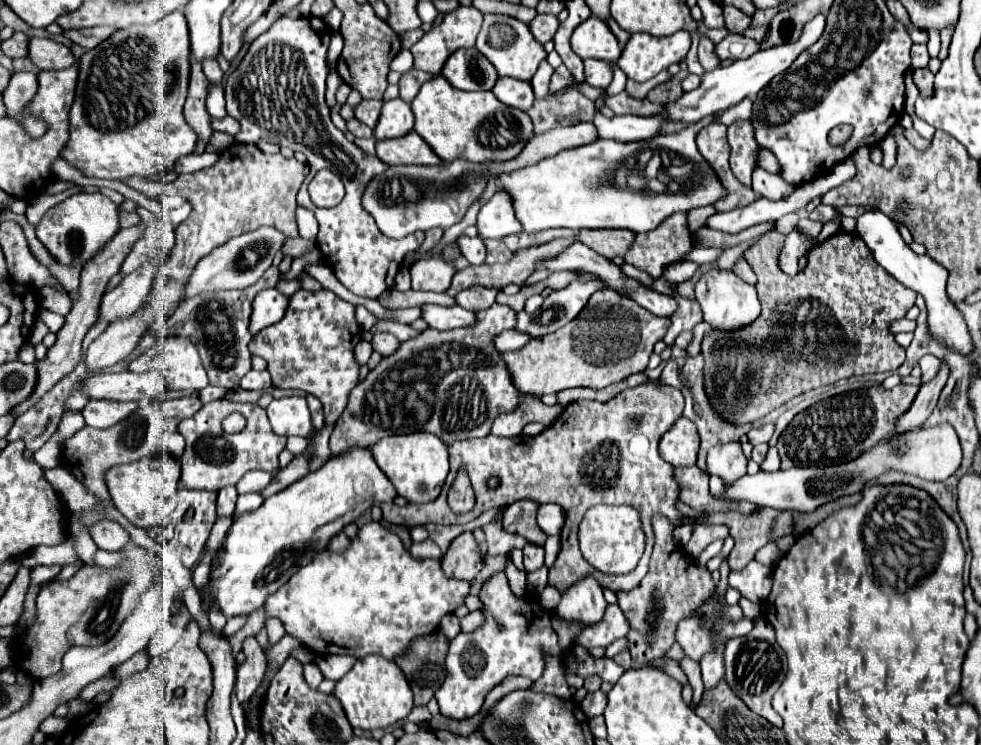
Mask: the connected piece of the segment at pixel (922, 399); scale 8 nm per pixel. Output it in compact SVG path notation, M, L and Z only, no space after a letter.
M943 364L941 370L939 370L939 374L937 374L937 378L933 378L927 386L923 384L923 386L919 388L919 392L917 392L917 396L915 396L911 408L909 408L907 412L903 412L903 416L901 416L901 418L897 420L897 424L895 424L893 434L889 434L887 438L921 426L921 424L929 418L929 414L933 412L933 408L935 408L935 404L937 404L937 398L939 398L943 386L945 386L945 380L947 380L947 366Z

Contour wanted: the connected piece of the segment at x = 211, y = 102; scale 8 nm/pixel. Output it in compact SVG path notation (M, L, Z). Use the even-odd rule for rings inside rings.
M209 84L209 96L207 96L207 110L209 114L215 118L215 120L221 120L227 116L227 110L225 110L225 98L223 98L223 88L221 86L215 86L215 84Z

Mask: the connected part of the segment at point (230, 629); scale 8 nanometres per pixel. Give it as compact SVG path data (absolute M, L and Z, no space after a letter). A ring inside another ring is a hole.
M245 615L228 618L225 626L226 631L222 631L222 634L226 638L230 639L241 627L243 627L246 620L247 620L247 616Z

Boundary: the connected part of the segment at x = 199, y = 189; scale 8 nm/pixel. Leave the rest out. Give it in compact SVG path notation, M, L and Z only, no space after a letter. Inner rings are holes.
M233 144L221 152L217 164L197 172L179 174L177 180L169 184L167 192L185 196L193 206L193 212L175 228L175 246L153 284L149 298L151 306L161 310L161 316L169 318L179 302L183 282L199 258L239 234L253 232L261 226L273 226L285 236L295 238L299 232L295 220L295 196L307 174L307 164L295 158L285 158L283 154L263 154L255 144Z

